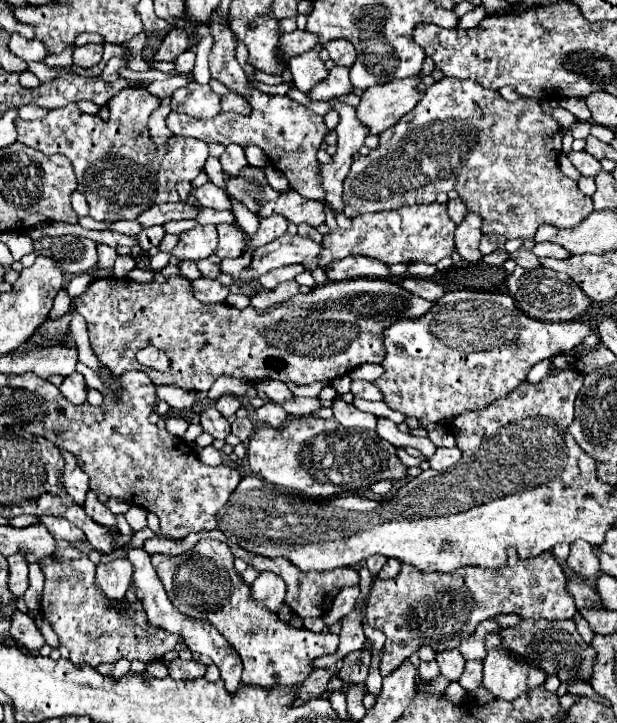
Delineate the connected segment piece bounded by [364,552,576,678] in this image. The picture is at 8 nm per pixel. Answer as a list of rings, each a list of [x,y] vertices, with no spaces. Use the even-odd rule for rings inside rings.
[[[542,552],[542,554],[534,556],[534,560],[524,560],[524,562],[514,560],[510,566],[498,568],[498,570],[466,566],[466,568],[458,568],[456,572],[450,572],[450,574],[424,574],[412,564],[402,564],[396,578],[392,578],[392,580],[376,578],[374,580],[372,592],[364,606],[366,622],[372,628],[382,630],[386,636],[384,652],[380,658],[382,678],[390,676],[402,664],[402,660],[406,660],[408,656],[418,652],[418,648],[424,646],[426,642],[430,642],[436,652],[454,650],[462,644],[462,640],[472,636],[478,622],[482,622],[486,618],[496,618],[498,614],[508,614],[508,612],[518,614],[524,620],[540,620],[540,618],[564,620],[564,618],[572,618],[576,614],[574,598],[566,586],[566,574],[550,552]]]

